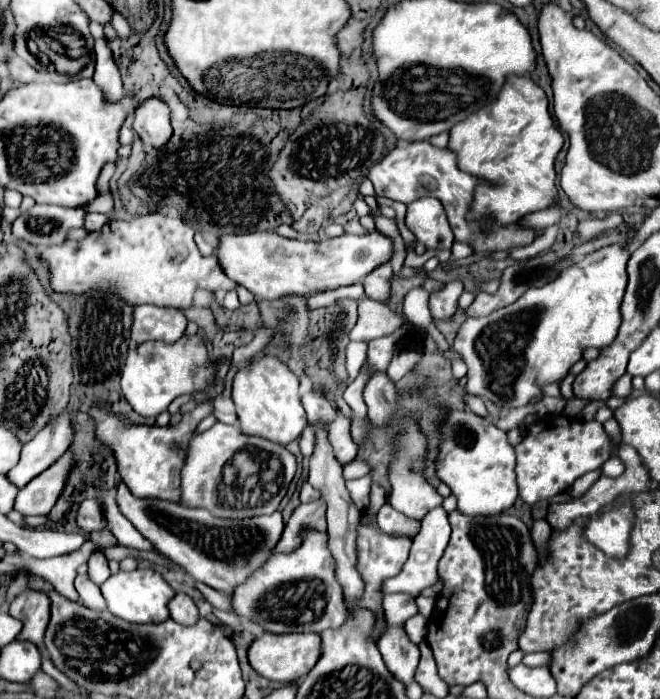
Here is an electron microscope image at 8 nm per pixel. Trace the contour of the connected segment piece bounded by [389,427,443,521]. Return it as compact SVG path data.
M407 427L405 435L399 435L399 457L397 461L391 465L391 497L389 503L399 509L405 517L421 521L423 515L435 507L439 507L443 503L443 497L427 483L427 479L423 477L423 457L425 457L425 437L415 429L415 427Z

